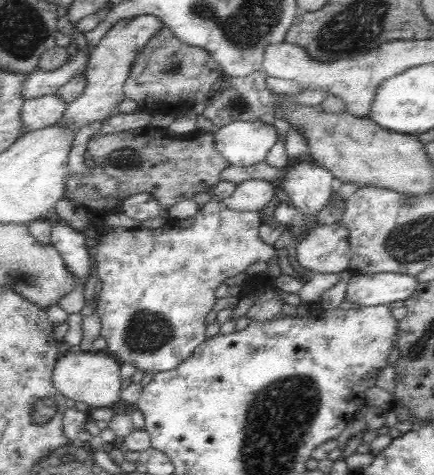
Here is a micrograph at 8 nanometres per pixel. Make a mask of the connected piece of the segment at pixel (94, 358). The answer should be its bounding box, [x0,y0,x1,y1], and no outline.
[53,352,122,410]

